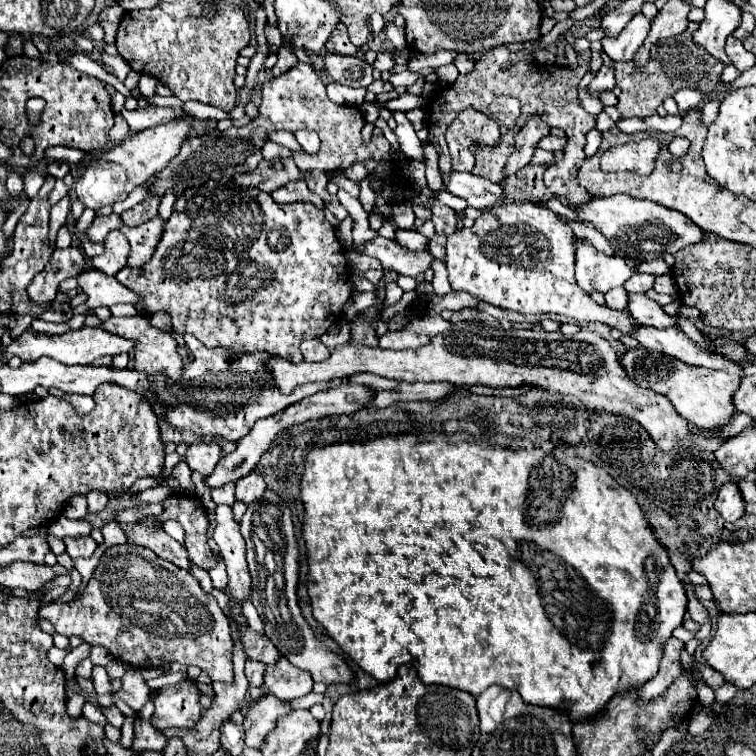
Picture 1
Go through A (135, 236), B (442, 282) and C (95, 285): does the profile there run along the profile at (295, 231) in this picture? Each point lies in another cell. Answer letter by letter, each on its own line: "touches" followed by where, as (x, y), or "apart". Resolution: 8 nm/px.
A: touches (152, 253)
B: apart
C: touches (129, 288)

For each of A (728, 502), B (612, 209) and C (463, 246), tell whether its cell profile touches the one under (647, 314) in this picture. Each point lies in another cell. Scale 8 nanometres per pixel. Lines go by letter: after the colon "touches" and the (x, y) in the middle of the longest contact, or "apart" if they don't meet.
A: apart
B: apart
C: touches (633, 316)

